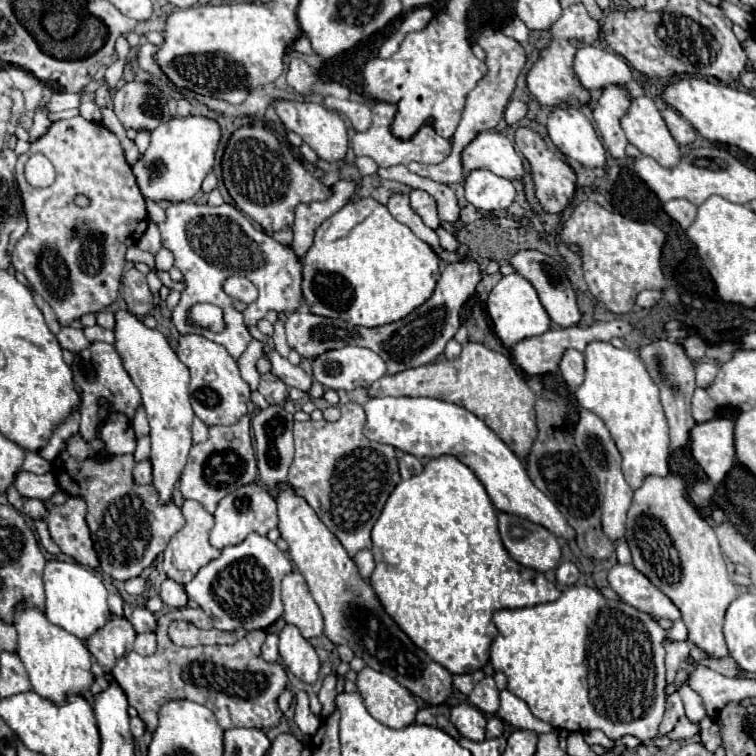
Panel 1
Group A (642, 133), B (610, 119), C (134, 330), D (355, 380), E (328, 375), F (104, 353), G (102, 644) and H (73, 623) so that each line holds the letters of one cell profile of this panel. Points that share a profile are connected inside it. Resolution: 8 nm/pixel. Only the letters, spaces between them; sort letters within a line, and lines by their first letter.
A
B
C
D E
F
G
H

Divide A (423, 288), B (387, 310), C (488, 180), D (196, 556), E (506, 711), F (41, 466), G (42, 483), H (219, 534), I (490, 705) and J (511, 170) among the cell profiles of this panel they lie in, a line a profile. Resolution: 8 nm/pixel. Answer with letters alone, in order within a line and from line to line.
A B
C
D
E
F
G
H
I
J

